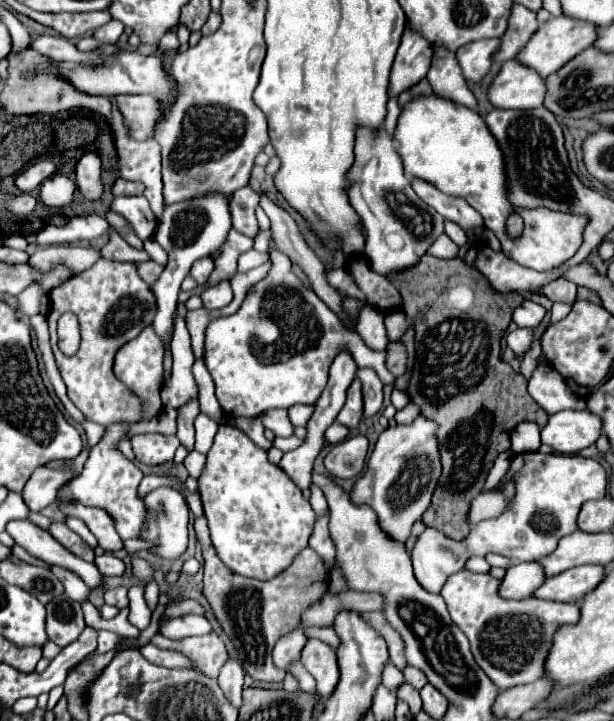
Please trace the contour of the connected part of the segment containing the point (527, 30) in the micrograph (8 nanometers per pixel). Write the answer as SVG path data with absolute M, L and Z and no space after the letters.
M513 7L511 13L511 23L507 29L507 35L501 39L503 47L495 53L495 63L501 65L509 59L515 59L517 53L529 43L529 39L533 37L533 33L539 29L539 21L535 11L529 11L527 7Z

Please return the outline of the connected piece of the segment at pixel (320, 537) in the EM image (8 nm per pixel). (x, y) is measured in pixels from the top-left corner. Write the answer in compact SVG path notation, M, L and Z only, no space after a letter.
M327 513L321 515L321 517L317 517L315 527L313 527L313 533L309 537L309 547L313 551L317 551L319 557L327 559L327 567L333 567L333 563L335 563L335 543L329 537L327 521L329 521L329 515Z

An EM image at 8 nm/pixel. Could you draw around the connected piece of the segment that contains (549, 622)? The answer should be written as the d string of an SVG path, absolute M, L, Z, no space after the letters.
M459 571L451 575L441 591L453 623L467 635L471 653L487 677L503 689L525 685L545 675L545 659L553 645L553 635L561 625L577 623L581 607L577 603L557 603L537 597L513 601L499 595L501 581L491 575Z

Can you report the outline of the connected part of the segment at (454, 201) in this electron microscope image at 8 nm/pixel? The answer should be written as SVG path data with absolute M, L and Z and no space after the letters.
M417 177L411 179L411 185L413 185L413 191L415 191L427 205L431 205L435 211L439 211L445 219L451 219L451 221L459 223L463 229L483 225L481 215L479 215L465 199L447 195L447 193L439 191L433 183L423 181L423 179L417 179Z

